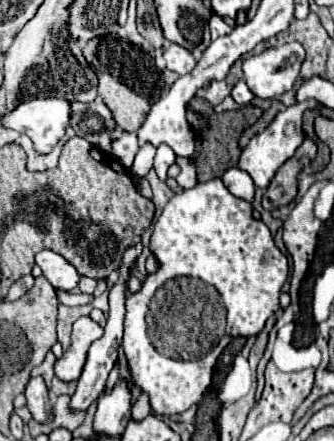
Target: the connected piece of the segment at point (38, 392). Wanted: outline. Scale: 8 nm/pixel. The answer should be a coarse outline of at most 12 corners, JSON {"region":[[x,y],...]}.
{"region":[[31,377],[25,397],[33,419],[51,419],[51,401],[43,377]]}

